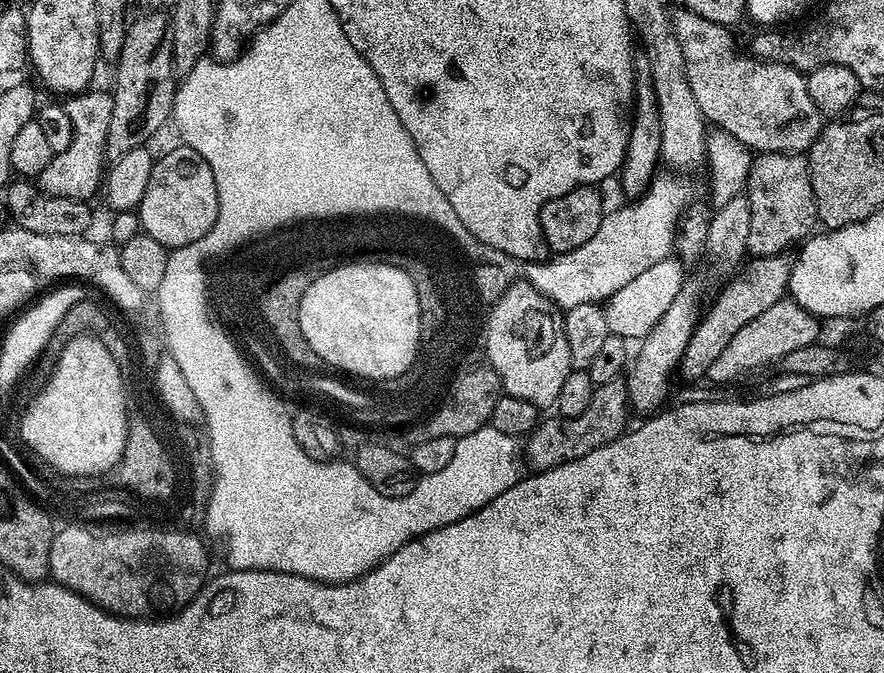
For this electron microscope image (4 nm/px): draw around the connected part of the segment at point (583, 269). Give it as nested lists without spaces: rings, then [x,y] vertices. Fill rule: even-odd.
[[[657,175],[641,195],[621,208],[605,211],[594,238],[578,250],[559,253],[547,262],[536,262],[526,273],[529,284],[547,296],[557,308],[567,310],[583,304],[606,302],[626,282],[638,278],[650,266],[673,255],[676,233],[686,211],[684,188],[672,176]]]

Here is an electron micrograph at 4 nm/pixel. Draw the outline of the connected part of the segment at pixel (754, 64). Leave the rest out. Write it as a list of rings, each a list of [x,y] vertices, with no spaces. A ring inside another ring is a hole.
[[[687,10],[673,11],[671,13],[672,25],[674,26],[674,34],[678,34],[678,42],[682,46],[682,58],[684,59],[684,69],[686,70],[686,78],[690,82],[690,90],[694,90],[694,98],[698,101],[698,107],[702,109],[705,121],[709,125],[715,126],[719,131],[730,134],[736,141],[744,145],[745,148],[753,153],[761,152],[794,152],[797,154],[807,153],[812,143],[820,137],[820,132],[826,123],[826,117],[823,112],[818,110],[818,106],[814,106],[814,100],[810,98],[808,90],[808,81],[805,73],[800,72],[790,64],[777,64],[775,60],[761,60],[751,54],[742,53],[736,49],[736,40],[731,36],[729,29],[722,24],[715,24],[706,18],[702,18],[698,14]]]

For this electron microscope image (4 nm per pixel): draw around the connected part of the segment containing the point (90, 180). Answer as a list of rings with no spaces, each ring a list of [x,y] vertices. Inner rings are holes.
[[[85,90],[69,95],[63,101],[66,114],[74,126],[70,146],[53,155],[50,166],[38,177],[38,187],[47,196],[61,196],[82,201],[91,201],[91,196],[101,191],[106,175],[106,134],[110,134],[110,114],[114,114],[111,91],[92,92]]]

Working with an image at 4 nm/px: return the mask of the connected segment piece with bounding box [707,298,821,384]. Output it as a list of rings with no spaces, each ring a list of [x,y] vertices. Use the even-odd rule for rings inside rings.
[[[783,298],[759,314],[758,318],[747,322],[738,334],[734,334],[734,338],[723,347],[723,351],[710,366],[707,379],[716,384],[732,384],[759,368],[768,368],[771,364],[779,365],[786,358],[786,354],[794,354],[794,350],[802,350],[802,346],[817,343],[821,339],[820,324],[817,317],[798,306],[795,300]]]

